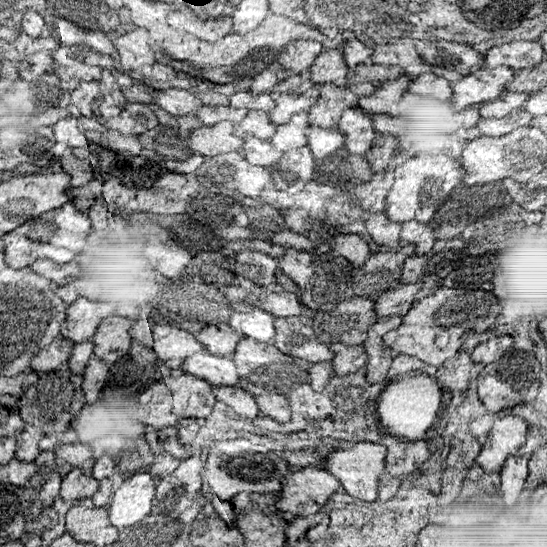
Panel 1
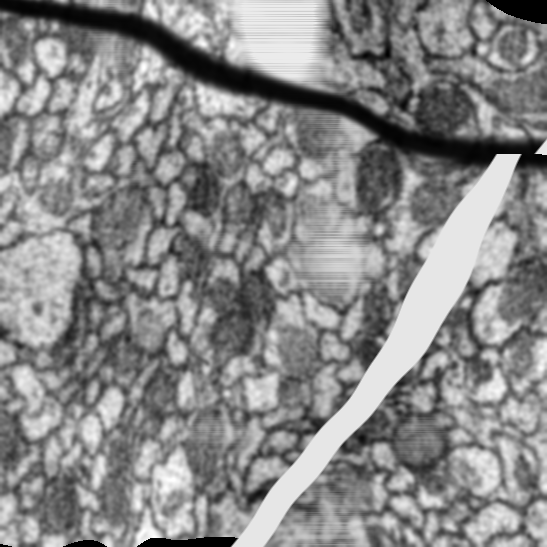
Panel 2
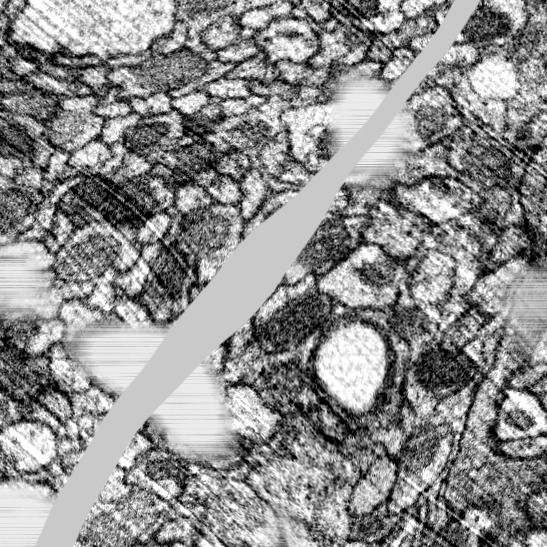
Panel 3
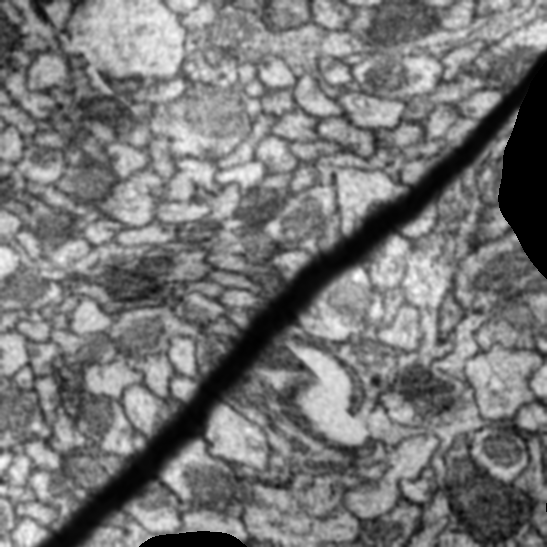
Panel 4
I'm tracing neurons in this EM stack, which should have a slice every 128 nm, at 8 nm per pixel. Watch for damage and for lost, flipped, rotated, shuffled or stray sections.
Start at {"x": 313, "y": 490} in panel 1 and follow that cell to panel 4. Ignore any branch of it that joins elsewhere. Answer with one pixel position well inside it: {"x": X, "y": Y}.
{"x": 187, "y": 469}

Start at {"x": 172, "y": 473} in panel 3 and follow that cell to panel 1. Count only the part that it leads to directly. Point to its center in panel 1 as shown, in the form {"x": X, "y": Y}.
{"x": 257, "y": 517}

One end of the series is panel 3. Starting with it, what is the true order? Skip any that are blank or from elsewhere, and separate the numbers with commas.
3, 2, 4, 1

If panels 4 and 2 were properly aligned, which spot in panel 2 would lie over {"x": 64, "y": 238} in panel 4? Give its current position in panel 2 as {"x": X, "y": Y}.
{"x": 172, "y": 375}

